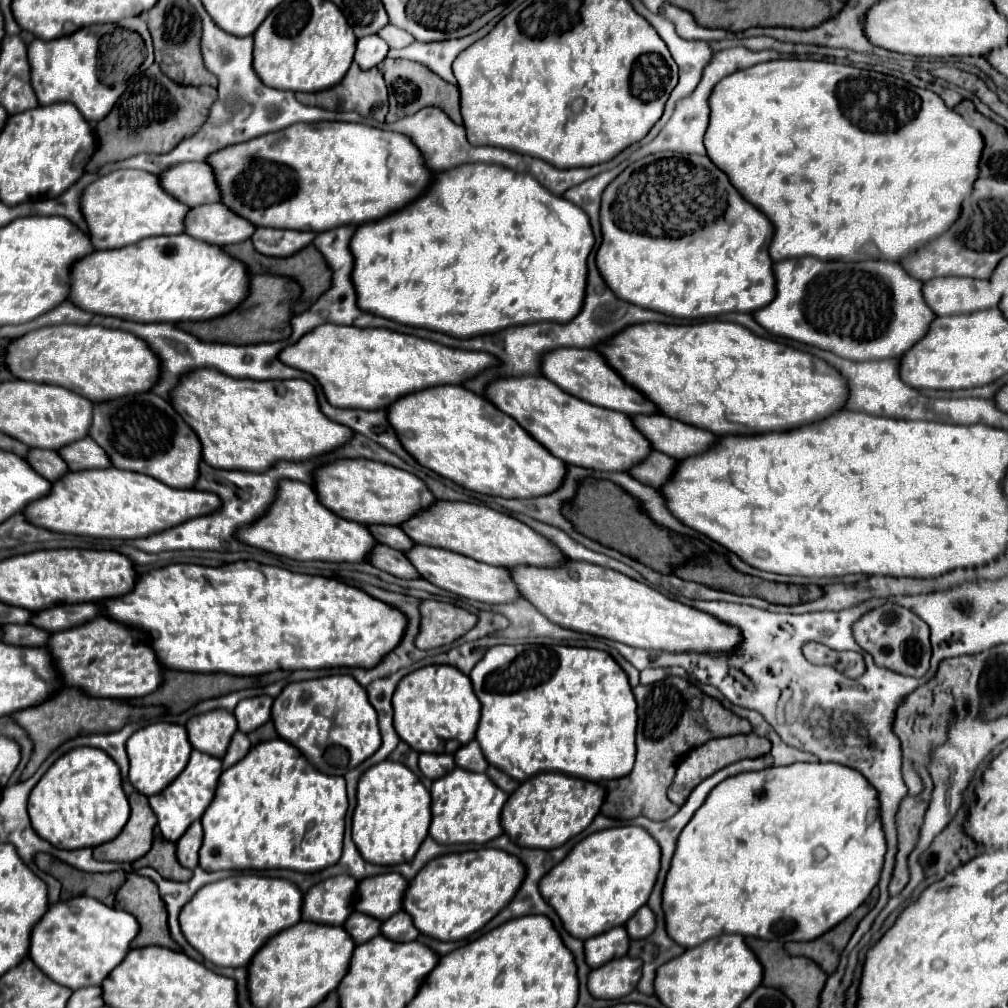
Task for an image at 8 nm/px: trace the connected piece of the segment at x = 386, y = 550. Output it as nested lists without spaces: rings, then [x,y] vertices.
[[[378,544],[372,552],[372,558],[370,558],[370,564],[388,572],[388,574],[394,574],[398,578],[406,578],[406,580],[414,580],[414,578],[420,578],[418,570],[414,570],[412,562],[406,558],[404,552],[398,552],[390,546],[384,546],[384,544]]]

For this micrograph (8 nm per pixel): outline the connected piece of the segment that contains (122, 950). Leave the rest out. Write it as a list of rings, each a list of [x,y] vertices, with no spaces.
[[[78,896],[68,902],[50,906],[50,910],[32,930],[28,956],[60,986],[66,986],[70,990],[102,986],[104,978],[128,954],[132,940],[138,936],[138,930],[138,920],[132,914],[108,908],[94,898]]]

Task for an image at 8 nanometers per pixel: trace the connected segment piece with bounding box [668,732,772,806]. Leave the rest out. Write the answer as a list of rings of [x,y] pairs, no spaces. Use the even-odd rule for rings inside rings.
[[[754,732],[750,734],[742,734],[742,736],[728,736],[728,738],[716,738],[716,740],[708,740],[706,744],[694,748],[690,754],[686,754],[686,758],[682,760],[682,764],[676,770],[676,776],[668,788],[668,798],[682,806],[688,798],[688,794],[694,790],[694,786],[698,786],[698,782],[702,782],[704,778],[708,778],[710,774],[718,772],[720,768],[736,762],[736,760],[744,760],[744,758],[758,758],[762,754],[766,754],[772,748],[768,738],[760,738]]]

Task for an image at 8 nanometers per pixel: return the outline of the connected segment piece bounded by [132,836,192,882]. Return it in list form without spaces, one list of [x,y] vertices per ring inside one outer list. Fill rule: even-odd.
[[[160,836],[154,838],[152,850],[132,864],[134,870],[138,870],[142,866],[150,866],[156,872],[160,872],[162,878],[176,880],[176,882],[188,882],[192,878],[192,872],[188,868],[180,866],[180,862],[176,858],[176,846],[172,842],[166,842]]]

